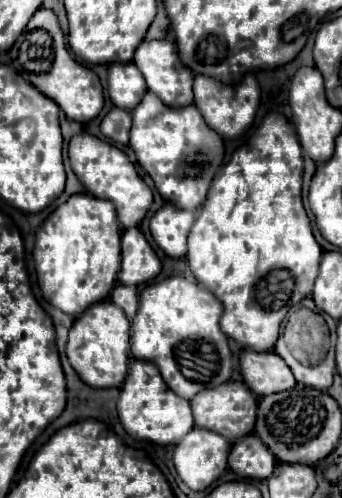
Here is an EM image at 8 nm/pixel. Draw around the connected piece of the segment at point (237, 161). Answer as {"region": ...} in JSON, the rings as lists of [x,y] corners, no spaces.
{"region":[[[263,120],[249,138],[249,144],[239,148],[231,156],[229,164],[223,166],[213,178],[207,200],[189,234],[189,268],[197,282],[217,300],[221,300],[225,308],[221,316],[223,332],[241,346],[255,352],[273,350],[279,336],[279,326],[287,314],[285,310],[300,302],[301,298],[309,296],[317,278],[323,250],[313,236],[311,222],[301,202],[301,178],[303,152],[295,128],[289,124],[289,120]]]}

